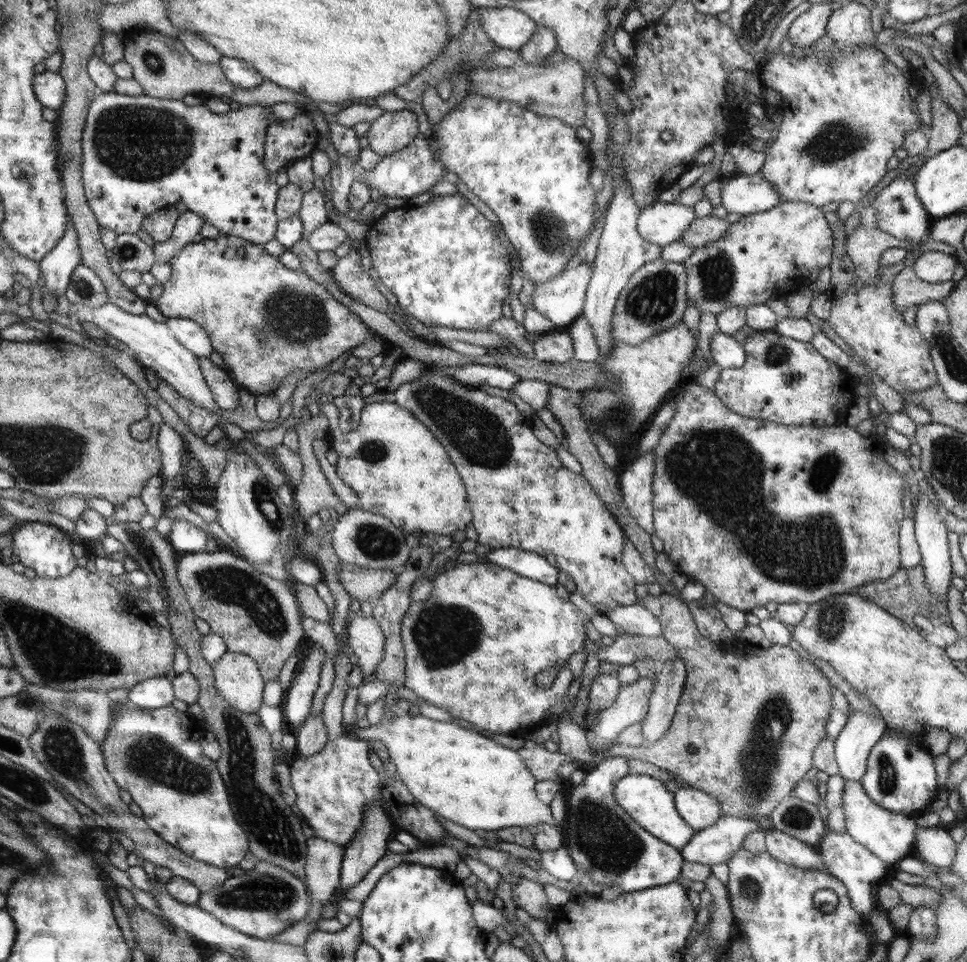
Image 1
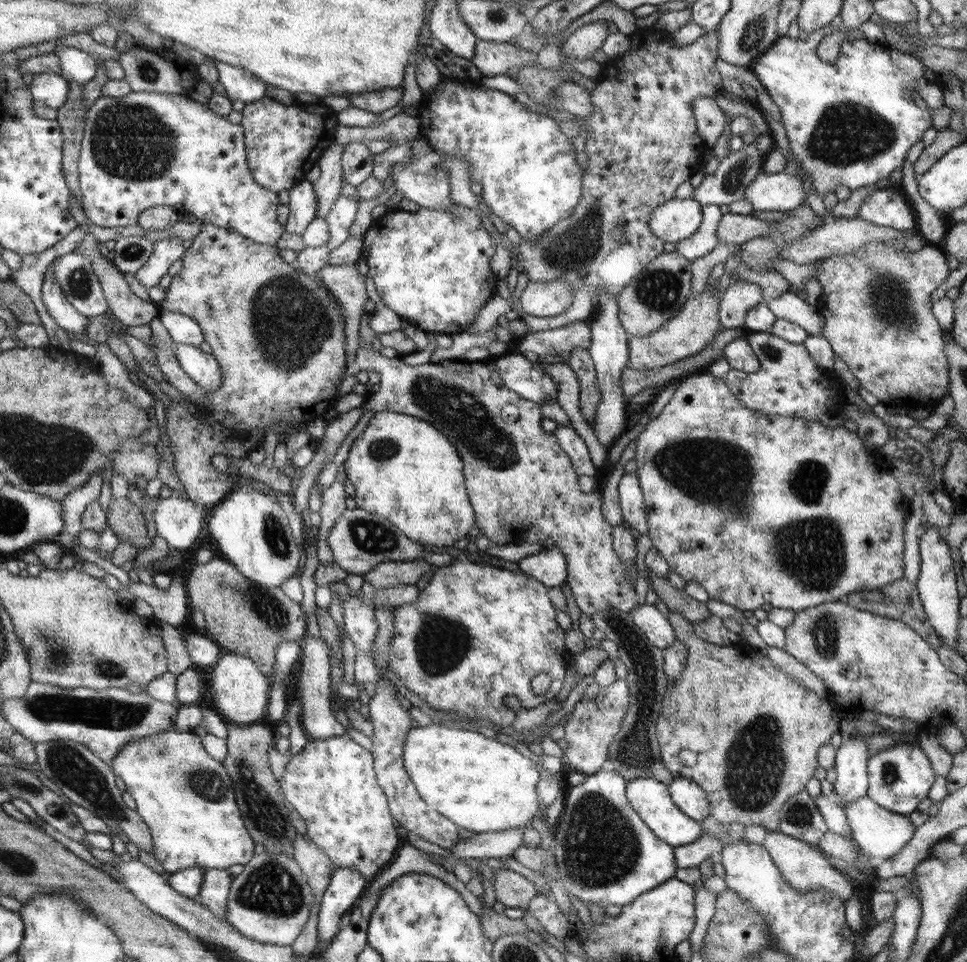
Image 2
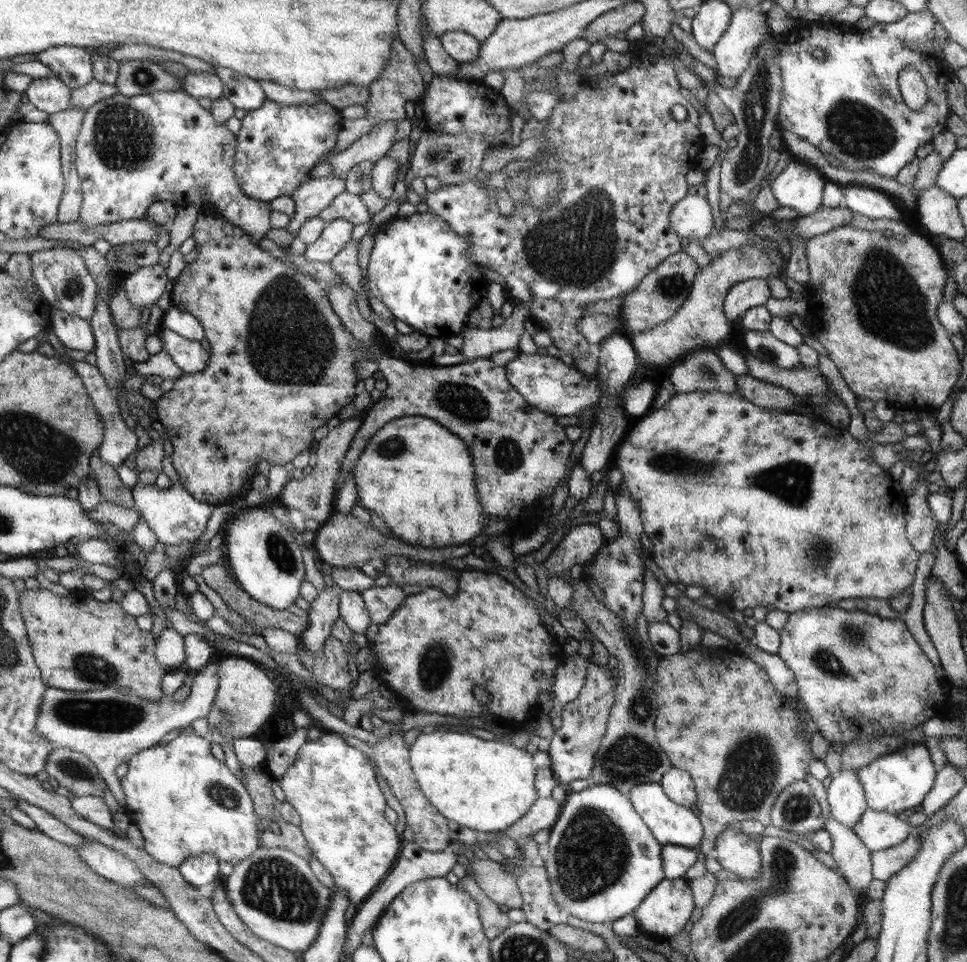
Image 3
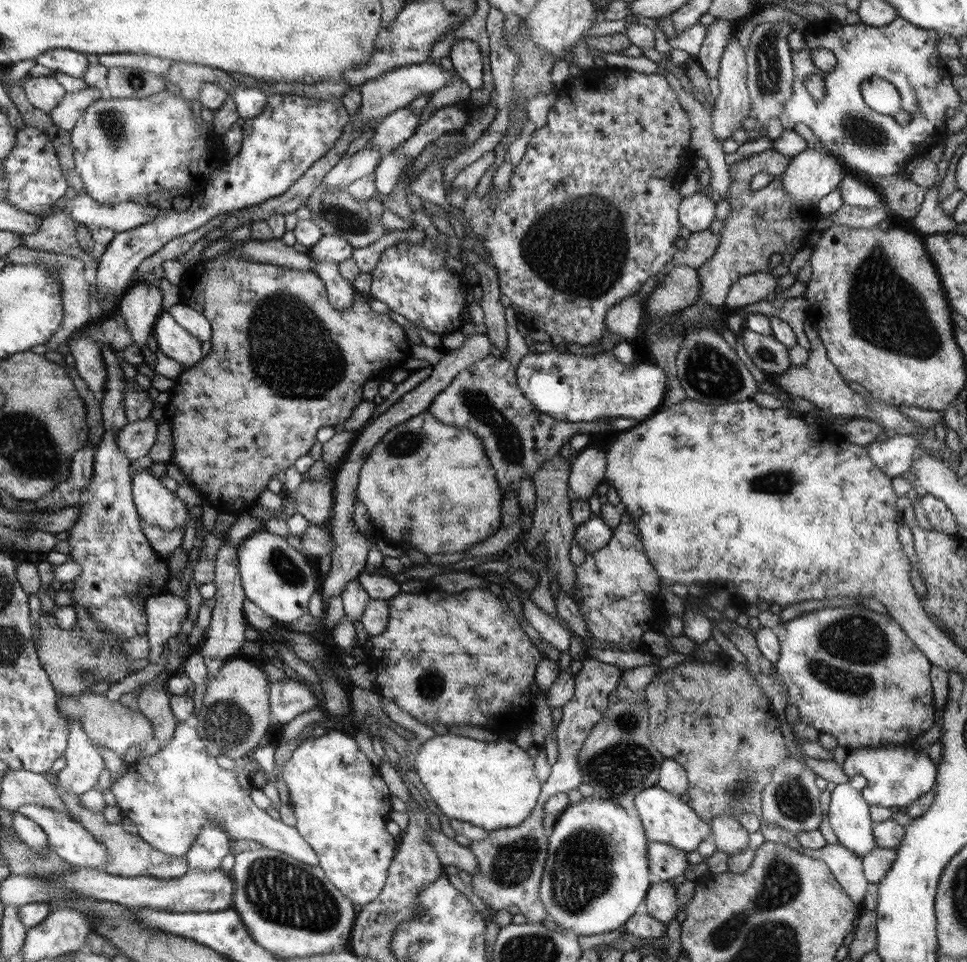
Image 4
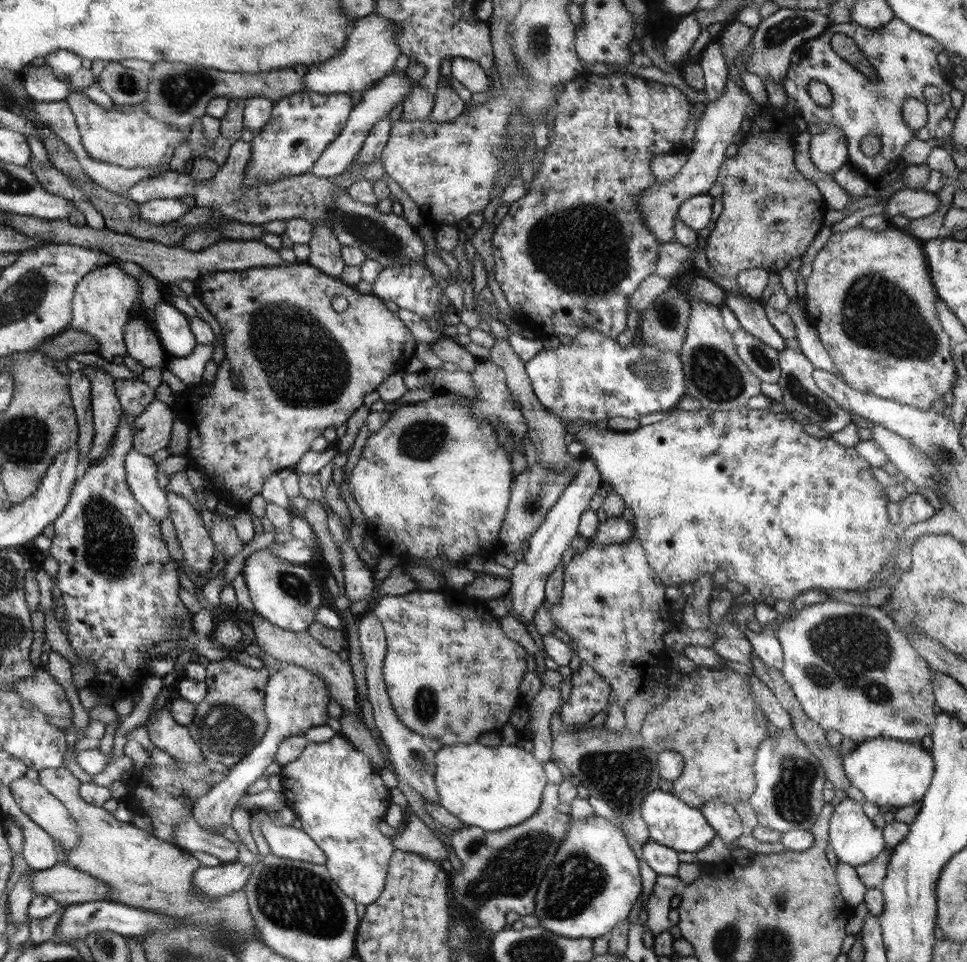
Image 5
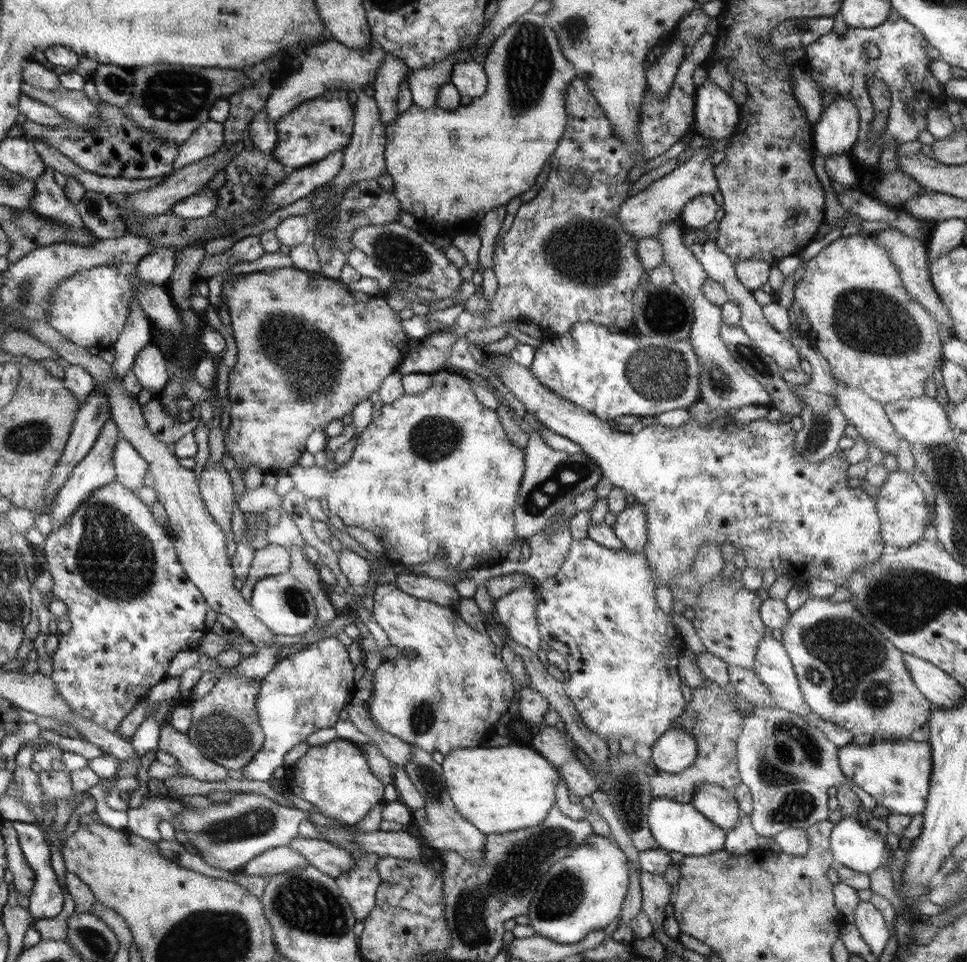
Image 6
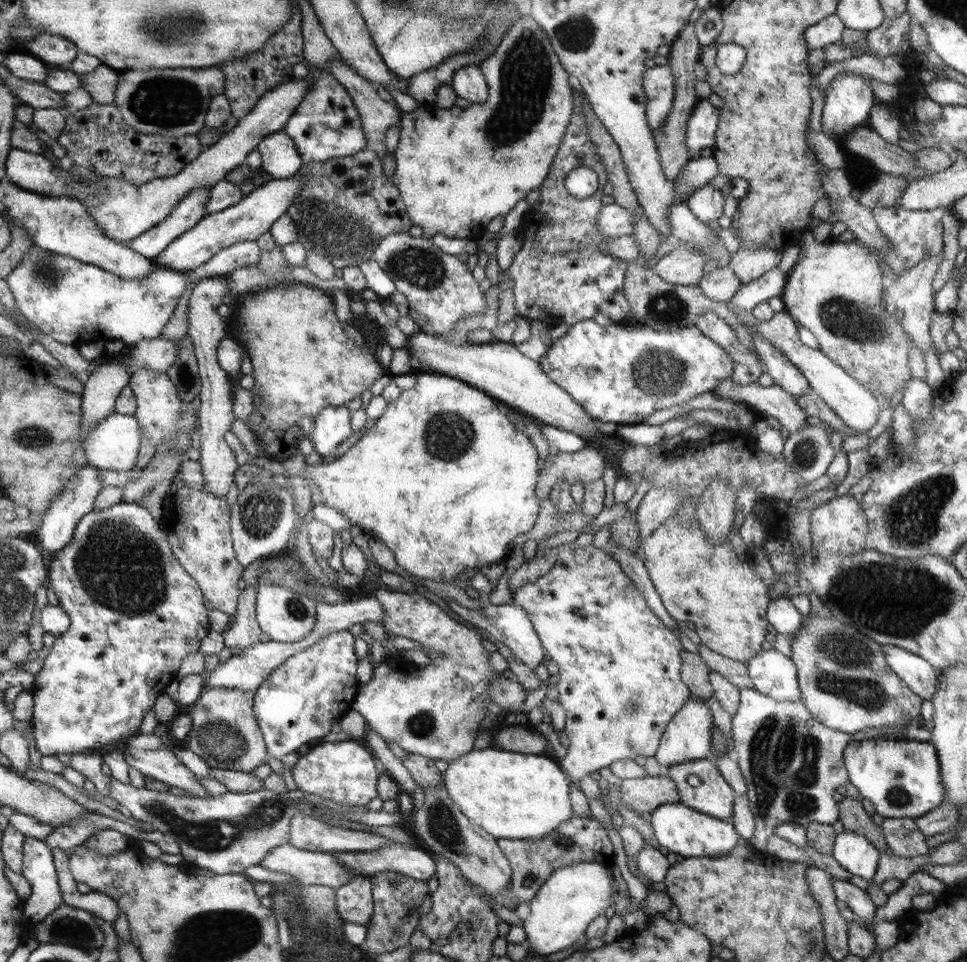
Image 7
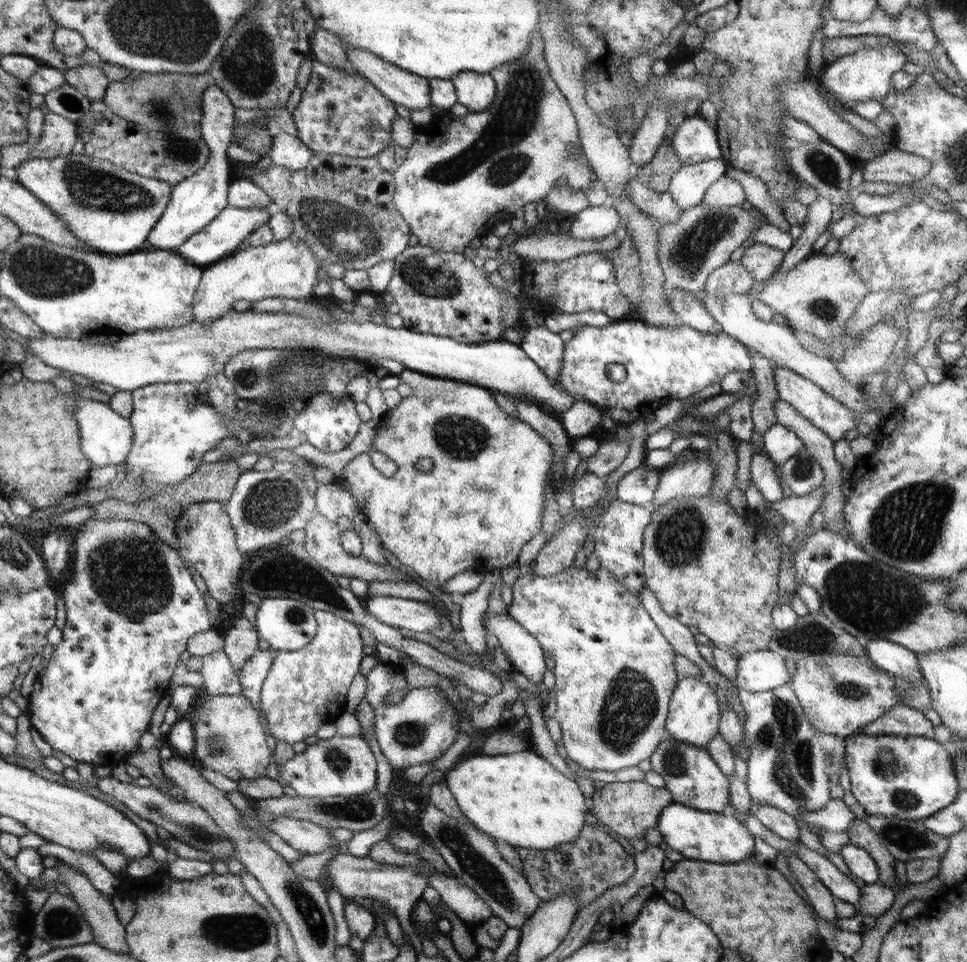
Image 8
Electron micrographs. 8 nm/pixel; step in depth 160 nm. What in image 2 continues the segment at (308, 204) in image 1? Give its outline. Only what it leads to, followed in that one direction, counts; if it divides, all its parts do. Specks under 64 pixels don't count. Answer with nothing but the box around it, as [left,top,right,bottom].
[311,141,344,219]

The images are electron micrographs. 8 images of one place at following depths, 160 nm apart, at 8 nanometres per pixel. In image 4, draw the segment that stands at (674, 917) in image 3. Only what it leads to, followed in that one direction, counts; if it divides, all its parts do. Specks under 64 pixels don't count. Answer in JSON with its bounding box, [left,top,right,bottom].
[646,880,683,926]

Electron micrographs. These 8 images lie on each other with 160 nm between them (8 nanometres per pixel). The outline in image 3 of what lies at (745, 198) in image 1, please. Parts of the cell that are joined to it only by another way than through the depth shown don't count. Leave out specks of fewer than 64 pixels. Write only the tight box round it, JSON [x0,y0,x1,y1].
[770,157,828,219]

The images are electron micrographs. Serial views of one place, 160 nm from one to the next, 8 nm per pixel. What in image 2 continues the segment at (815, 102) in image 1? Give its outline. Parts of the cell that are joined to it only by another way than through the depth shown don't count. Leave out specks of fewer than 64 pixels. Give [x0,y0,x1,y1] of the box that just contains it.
[750,25,947,198]

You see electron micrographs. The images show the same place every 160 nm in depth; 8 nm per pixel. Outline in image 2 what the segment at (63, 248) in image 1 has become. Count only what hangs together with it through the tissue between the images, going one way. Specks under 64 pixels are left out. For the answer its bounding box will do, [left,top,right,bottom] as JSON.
[42,264,88,333]

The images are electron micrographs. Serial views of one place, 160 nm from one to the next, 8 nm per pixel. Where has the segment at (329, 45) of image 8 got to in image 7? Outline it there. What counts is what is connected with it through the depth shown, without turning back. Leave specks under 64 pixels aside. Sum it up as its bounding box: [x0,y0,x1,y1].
[327,58,400,158]

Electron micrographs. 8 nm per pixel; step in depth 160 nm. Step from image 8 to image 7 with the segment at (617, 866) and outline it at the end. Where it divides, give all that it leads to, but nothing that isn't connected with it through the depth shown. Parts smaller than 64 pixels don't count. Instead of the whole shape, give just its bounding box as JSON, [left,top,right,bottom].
[493,816,614,907]

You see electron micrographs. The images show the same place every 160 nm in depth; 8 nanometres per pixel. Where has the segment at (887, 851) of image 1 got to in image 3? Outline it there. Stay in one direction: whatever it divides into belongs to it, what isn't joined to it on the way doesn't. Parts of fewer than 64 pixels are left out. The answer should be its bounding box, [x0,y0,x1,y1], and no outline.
[852,807,913,852]

